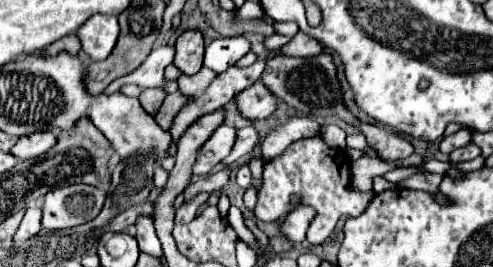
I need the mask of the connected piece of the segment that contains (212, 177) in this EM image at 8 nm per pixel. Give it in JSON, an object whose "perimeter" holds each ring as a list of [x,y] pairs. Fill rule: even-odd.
{"perimeter":[[[224,167],[224,169],[218,171],[218,173],[210,173],[210,175],[206,175],[206,177],[200,177],[198,181],[190,183],[190,185],[176,197],[176,207],[180,207],[182,201],[190,199],[190,197],[196,195],[196,193],[202,193],[202,191],[206,191],[206,193],[220,191],[220,189],[228,183],[230,173],[232,173],[232,169],[230,169],[230,167]]]}

